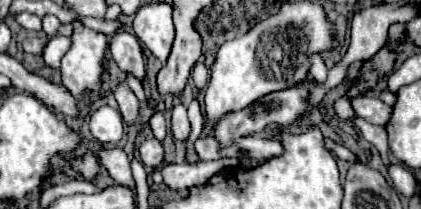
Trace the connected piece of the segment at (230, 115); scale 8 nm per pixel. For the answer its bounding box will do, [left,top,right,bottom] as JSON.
[215,82,309,144]

